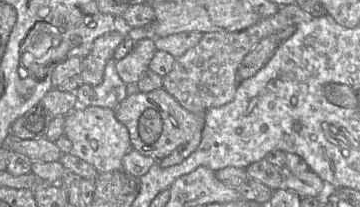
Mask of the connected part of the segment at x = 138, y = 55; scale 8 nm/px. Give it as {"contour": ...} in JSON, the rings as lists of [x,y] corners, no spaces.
{"contour":[[[141,39],[134,43],[124,58],[115,62],[120,78],[128,84],[136,84],[149,70],[149,63],[157,51],[153,39]]]}

